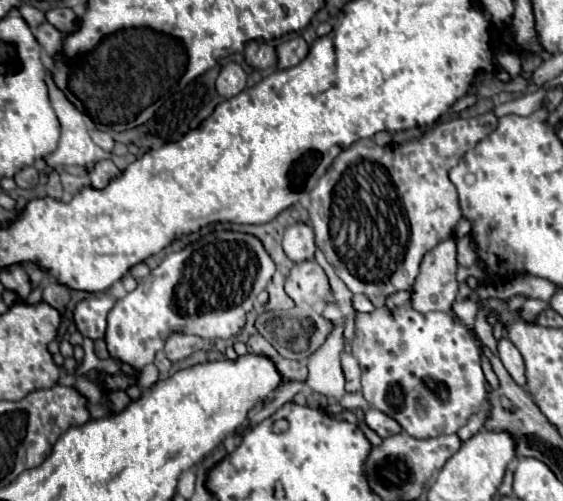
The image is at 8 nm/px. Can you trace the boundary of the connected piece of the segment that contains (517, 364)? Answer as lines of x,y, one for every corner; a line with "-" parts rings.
500,339
498,341
498,357
504,363
506,371
510,373
510,377
520,385
526,387
526,367
522,361
522,355
518,353
518,349
512,345
510,339

